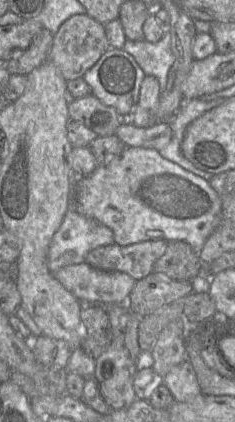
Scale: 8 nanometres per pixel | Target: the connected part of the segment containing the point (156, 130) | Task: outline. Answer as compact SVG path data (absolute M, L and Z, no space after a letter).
M124 120L116 129L115 135L128 147L152 148L160 151L172 139L169 121L158 121L150 127L137 127Z

